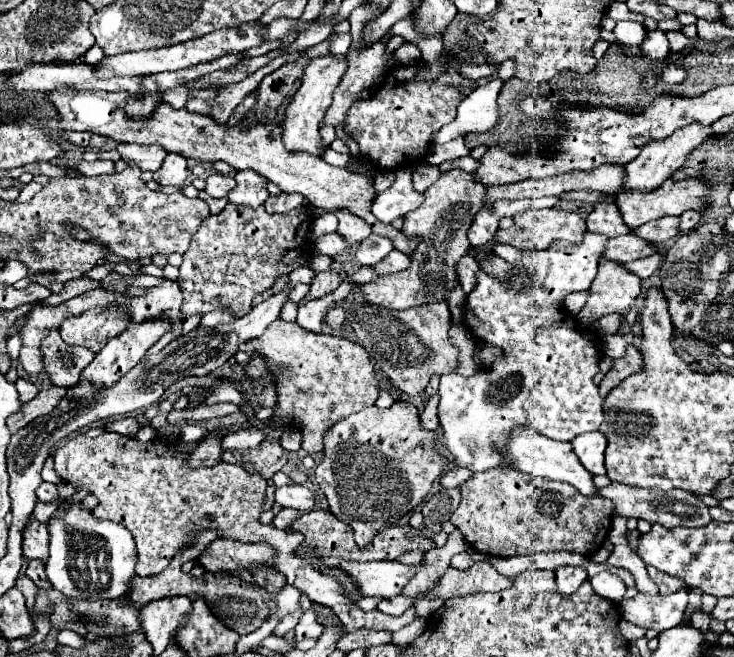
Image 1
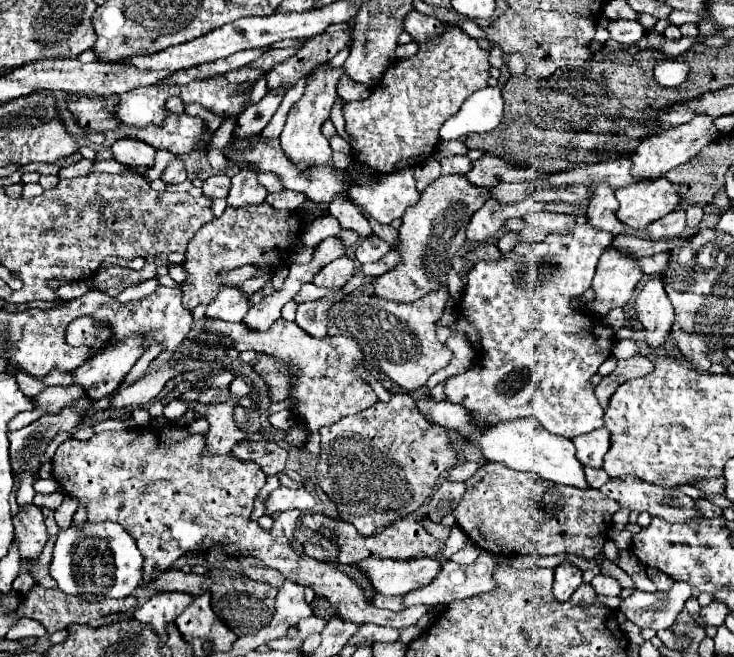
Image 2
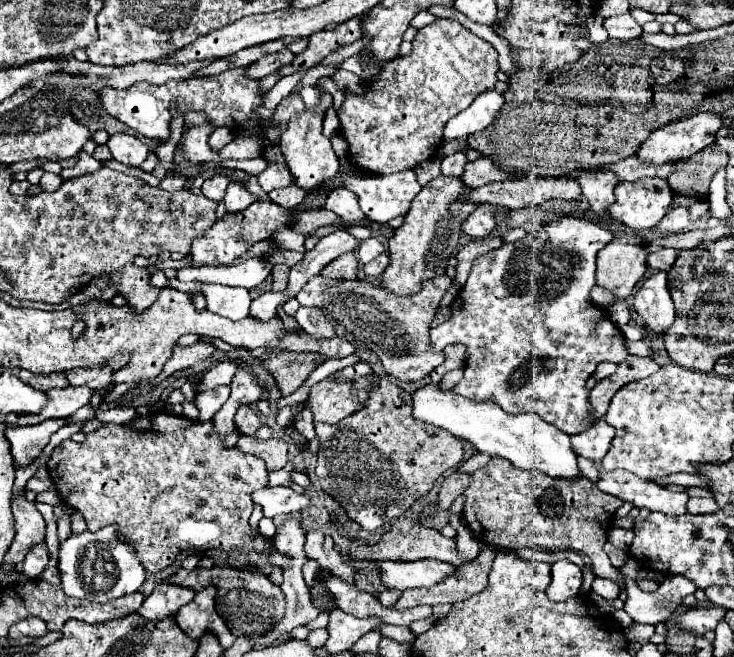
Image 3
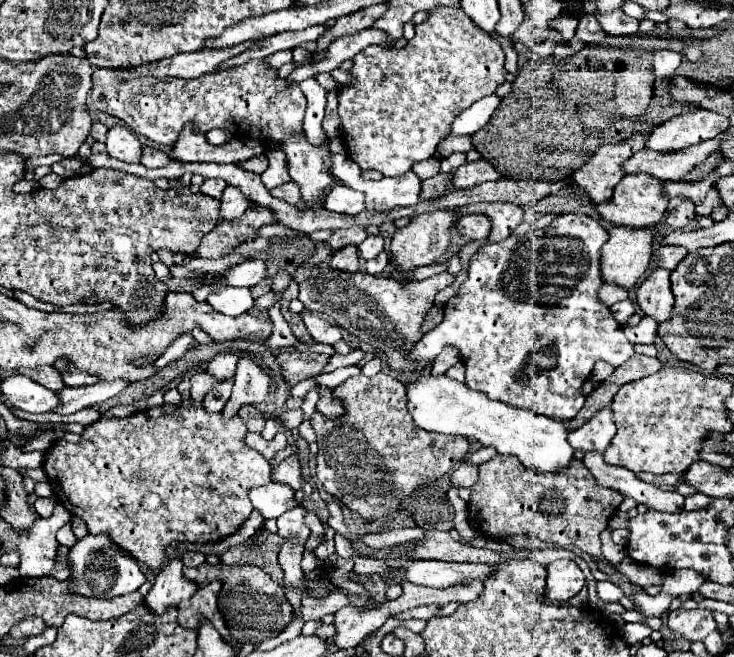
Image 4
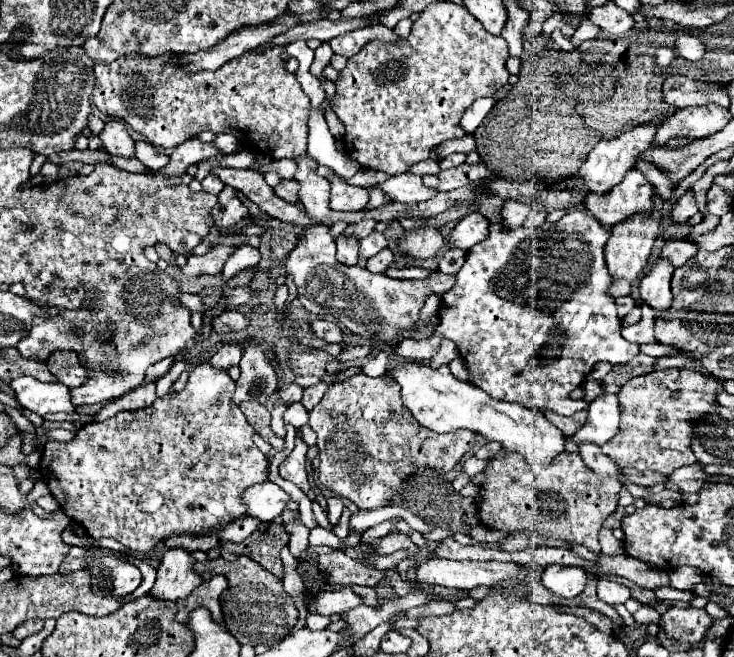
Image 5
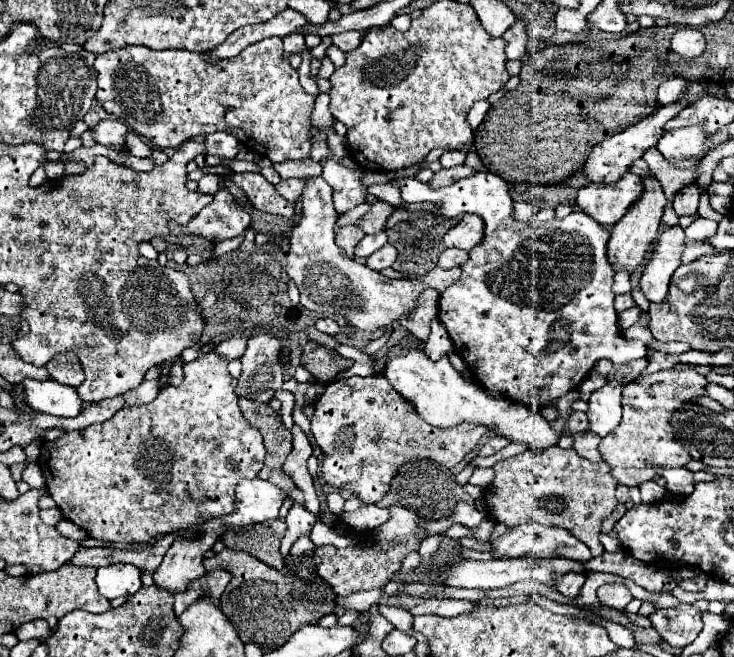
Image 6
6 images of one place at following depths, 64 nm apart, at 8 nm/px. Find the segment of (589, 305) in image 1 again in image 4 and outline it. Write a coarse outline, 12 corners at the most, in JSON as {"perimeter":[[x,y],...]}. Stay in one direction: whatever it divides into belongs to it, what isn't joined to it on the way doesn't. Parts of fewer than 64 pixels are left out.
{"perimeter":[[614,226],[602,282],[630,290],[650,264],[652,232]]}

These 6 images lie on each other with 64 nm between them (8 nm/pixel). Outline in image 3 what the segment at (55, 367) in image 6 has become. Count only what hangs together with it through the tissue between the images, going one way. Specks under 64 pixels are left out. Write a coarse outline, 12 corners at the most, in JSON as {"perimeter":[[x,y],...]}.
{"perimeter":[[130,354],[110,358],[104,366],[66,372],[72,386],[94,390],[92,406],[114,384],[114,372],[130,362]]}

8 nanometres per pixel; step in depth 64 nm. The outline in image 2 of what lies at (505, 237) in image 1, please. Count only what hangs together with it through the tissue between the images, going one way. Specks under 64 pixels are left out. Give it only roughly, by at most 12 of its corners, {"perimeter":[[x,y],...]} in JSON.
{"perimeter":[[556,212],[526,214],[518,240],[536,244],[570,234],[576,218]]}

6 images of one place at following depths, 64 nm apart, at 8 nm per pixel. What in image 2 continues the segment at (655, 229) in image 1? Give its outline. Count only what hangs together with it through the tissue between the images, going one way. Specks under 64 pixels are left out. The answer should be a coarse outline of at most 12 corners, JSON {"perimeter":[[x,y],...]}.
{"perimeter":[[684,210],[646,226],[652,240],[670,240],[686,230]]}

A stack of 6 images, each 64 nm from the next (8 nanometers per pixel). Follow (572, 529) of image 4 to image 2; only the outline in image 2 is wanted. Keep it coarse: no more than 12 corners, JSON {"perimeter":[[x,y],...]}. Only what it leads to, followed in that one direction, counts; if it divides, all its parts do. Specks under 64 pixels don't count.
{"perimeter":[[490,462],[456,524],[482,550],[578,554],[632,578],[602,546],[620,510]]}

